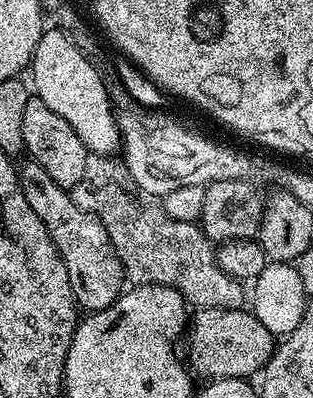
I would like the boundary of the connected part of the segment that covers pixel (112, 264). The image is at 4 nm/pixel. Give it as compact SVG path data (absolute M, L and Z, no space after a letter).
M28 160L25 166L19 167L22 196L26 196L26 204L34 208L38 220L46 224L46 232L50 232L50 240L54 240L60 249L62 260L66 264L66 272L70 276L70 288L76 297L77 307L85 311L104 310L120 297L126 286L124 265L120 263L118 252L96 214L78 208L74 204L71 193L47 174L42 164Z

